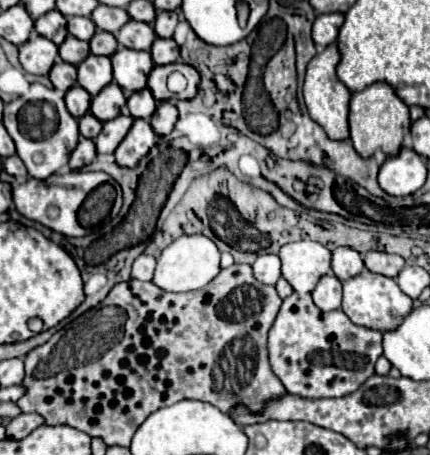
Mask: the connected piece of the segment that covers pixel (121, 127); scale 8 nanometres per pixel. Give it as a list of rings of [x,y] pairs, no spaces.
[[[119,114],[117,118],[113,118],[109,122],[103,122],[101,134],[93,140],[95,146],[97,146],[97,152],[99,154],[113,154],[115,148],[119,146],[119,142],[129,132],[131,124],[133,124],[133,118],[125,116],[125,114]]]

